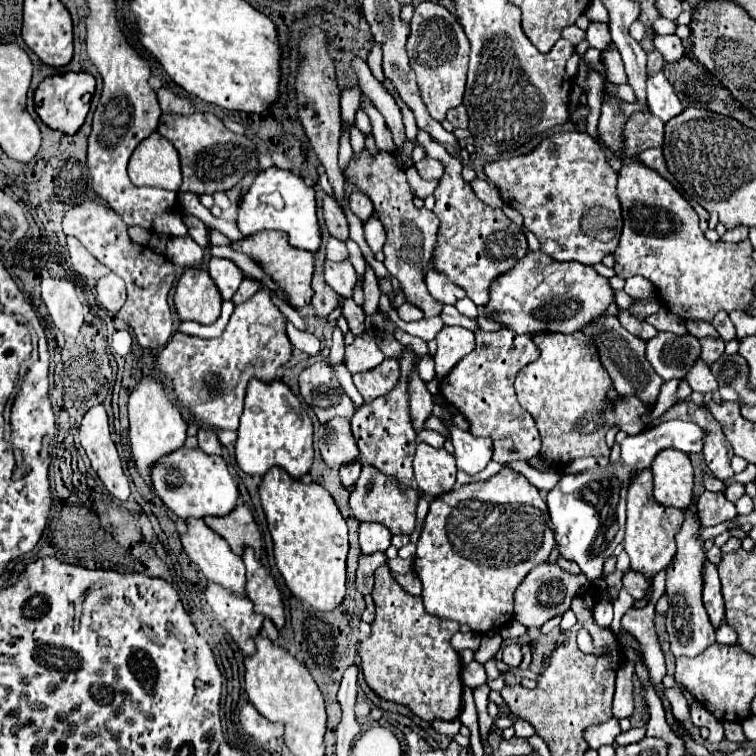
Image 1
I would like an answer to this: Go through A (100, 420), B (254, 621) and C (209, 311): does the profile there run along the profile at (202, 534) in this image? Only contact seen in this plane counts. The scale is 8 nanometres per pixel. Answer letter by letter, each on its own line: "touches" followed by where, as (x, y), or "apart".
A: apart
B: touches (225, 587)
C: apart

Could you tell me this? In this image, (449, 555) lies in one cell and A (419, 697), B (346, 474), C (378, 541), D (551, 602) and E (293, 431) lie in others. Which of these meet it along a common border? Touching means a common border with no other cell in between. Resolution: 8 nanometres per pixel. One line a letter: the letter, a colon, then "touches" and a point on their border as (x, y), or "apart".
A: touches (437, 615)
B: apart
C: apart
D: touches (520, 583)
E: apart

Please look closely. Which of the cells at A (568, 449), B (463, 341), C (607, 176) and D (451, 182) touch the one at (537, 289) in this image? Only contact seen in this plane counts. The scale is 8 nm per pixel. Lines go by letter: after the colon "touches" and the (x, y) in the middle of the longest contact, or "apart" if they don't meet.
A: touches (557, 331)
B: apart
C: touches (565, 261)
D: touches (504, 273)

